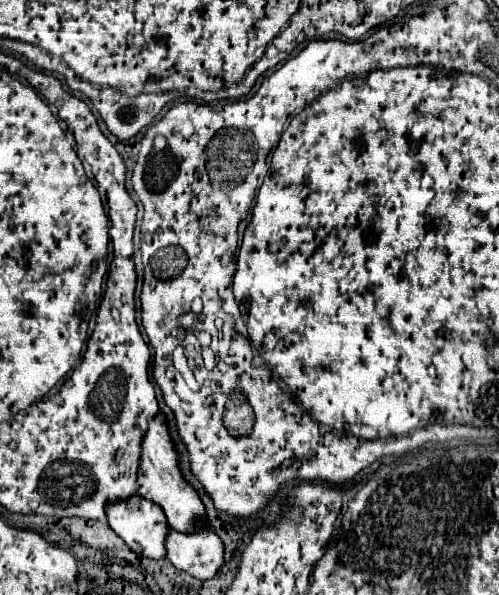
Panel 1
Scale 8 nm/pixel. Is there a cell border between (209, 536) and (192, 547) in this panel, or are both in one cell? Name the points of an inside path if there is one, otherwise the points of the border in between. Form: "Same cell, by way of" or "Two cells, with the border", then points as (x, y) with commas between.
Same cell, by way of (202, 542)

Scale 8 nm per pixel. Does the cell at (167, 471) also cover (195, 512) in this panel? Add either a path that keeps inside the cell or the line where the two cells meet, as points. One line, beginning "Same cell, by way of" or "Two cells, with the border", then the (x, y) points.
Same cell, by way of (171, 484)

